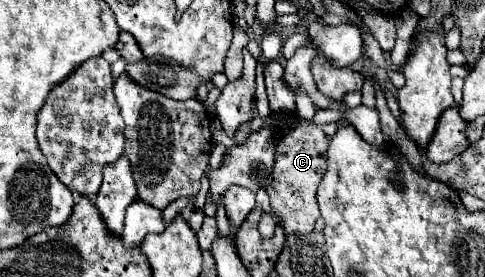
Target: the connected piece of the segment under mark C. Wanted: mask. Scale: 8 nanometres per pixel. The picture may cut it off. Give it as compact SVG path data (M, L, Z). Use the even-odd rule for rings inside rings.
M338 123L314 125L314 127L298 127L286 133L276 143L276 163L272 173L272 183L266 187L270 195L272 213L280 219L280 225L288 235L310 233L314 229L316 219L320 217L320 209L316 203L316 187L326 173L326 149L330 139L334 137Z

